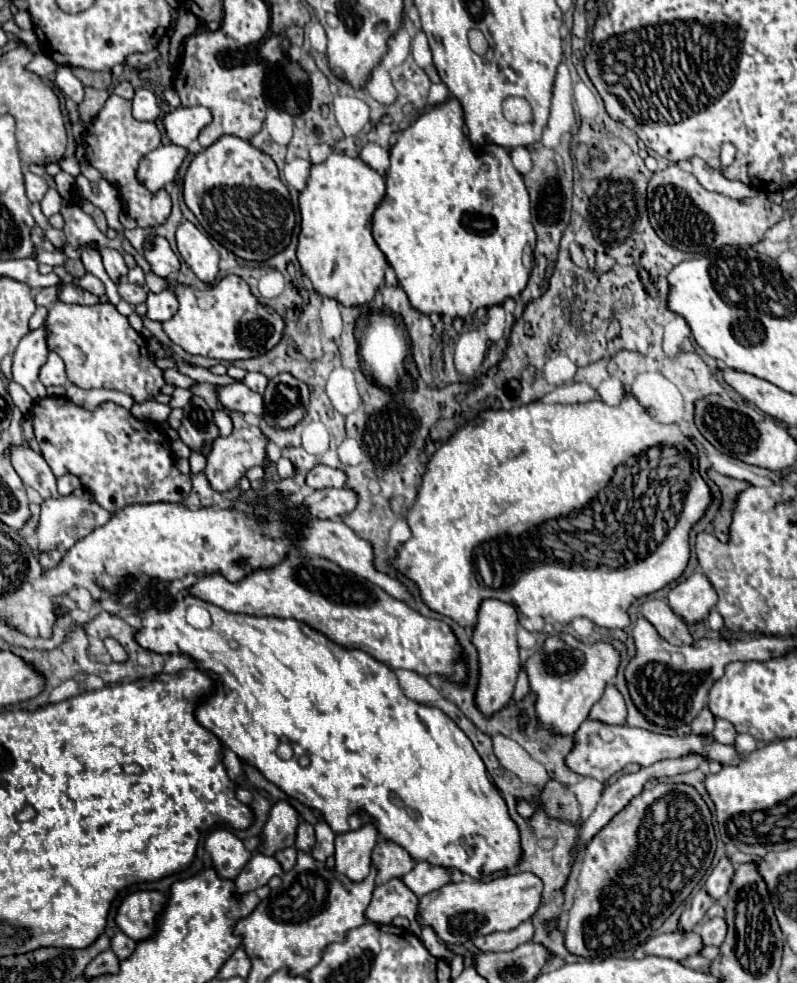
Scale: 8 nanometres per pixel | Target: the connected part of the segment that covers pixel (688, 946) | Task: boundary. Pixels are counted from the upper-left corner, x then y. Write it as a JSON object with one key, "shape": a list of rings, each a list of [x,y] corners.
{"shape":[[[669,932],[649,938],[635,952],[639,956],[663,956],[671,960],[683,960],[685,956],[695,956],[703,948],[697,932]]]}

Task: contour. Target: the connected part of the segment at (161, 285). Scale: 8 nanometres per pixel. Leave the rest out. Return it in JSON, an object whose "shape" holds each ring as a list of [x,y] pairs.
{"shape":[[[149,272],[149,274],[147,274],[147,286],[149,286],[149,290],[151,290],[151,292],[161,292],[161,290],[171,290],[169,282],[167,282],[165,278],[159,278],[159,276],[155,276],[153,272]]]}

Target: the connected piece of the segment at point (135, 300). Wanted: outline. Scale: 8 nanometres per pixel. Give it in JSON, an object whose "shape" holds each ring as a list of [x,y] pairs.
{"shape":[[[119,282],[119,294],[125,302],[129,302],[131,306],[137,306],[141,302],[147,300],[147,292],[145,288],[137,286],[137,284],[129,284],[129,282]]]}

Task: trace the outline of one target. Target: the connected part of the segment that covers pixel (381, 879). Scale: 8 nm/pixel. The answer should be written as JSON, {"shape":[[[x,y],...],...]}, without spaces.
{"shape":[[[379,840],[379,844],[373,848],[371,864],[377,868],[375,886],[381,886],[391,878],[401,878],[407,872],[411,872],[415,860],[411,860],[411,856],[395,842]]]}

